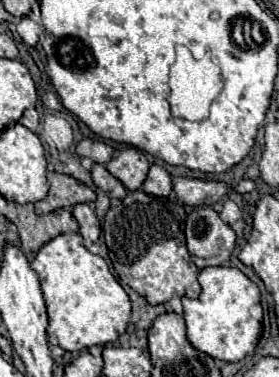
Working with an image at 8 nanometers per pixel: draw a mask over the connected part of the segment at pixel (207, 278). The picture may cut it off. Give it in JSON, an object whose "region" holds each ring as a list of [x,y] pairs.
{"region":[[[206,267],[200,271],[198,283],[202,287],[200,297],[194,301],[186,296],[181,298],[190,343],[214,359],[244,359],[256,349],[262,333],[263,309],[258,287],[236,267]]]}

